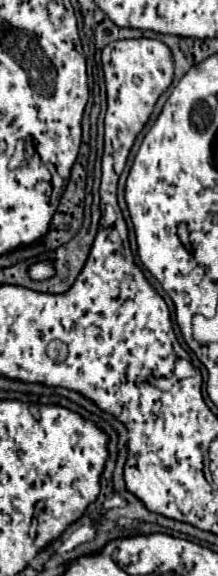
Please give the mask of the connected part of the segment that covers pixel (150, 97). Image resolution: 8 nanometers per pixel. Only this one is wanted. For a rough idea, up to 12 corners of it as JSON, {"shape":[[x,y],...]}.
{"shape":[[155,38],[103,48],[107,110],[101,202],[174,78]]}

